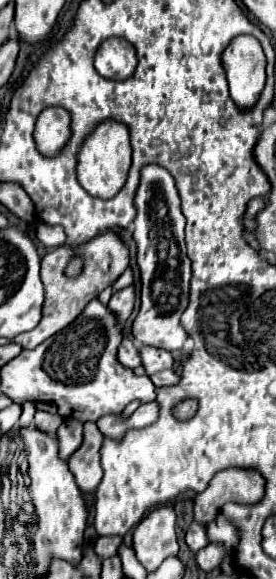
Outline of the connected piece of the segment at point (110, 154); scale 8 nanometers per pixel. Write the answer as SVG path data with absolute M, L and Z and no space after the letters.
M115 119L101 121L83 141L79 155L77 155L77 181L79 185L95 197L107 199L113 197L127 179L127 169L131 165L131 143L129 143L129 129L125 123Z

